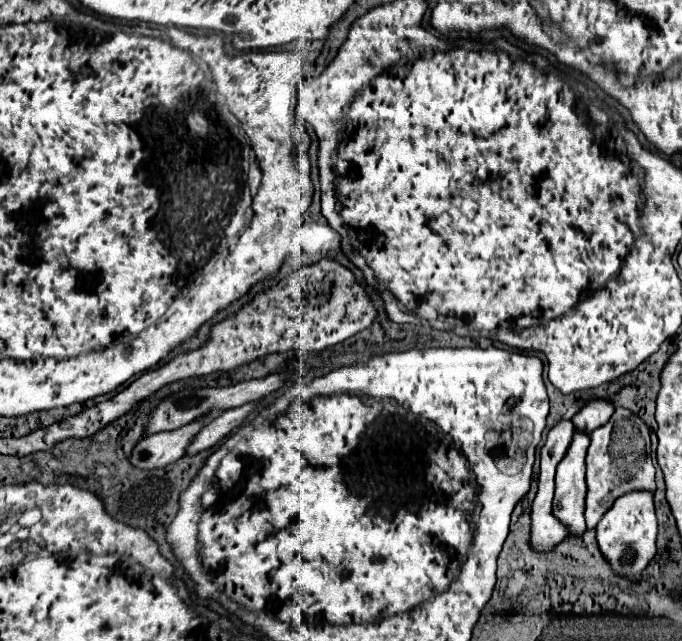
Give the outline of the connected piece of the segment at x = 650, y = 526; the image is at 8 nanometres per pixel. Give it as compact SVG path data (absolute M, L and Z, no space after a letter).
M630 492L614 502L614 506L604 514L604 520L596 526L598 548L614 574L628 578L630 582L642 578L642 572L656 556L656 526L654 500L650 492Z

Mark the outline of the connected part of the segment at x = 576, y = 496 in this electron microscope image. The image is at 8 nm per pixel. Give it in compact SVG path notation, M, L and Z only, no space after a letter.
M576 432L568 454L556 470L556 492L552 502L554 516L568 528L568 536L580 536L586 530L584 524L584 498L586 498L586 450L590 438L584 432Z

